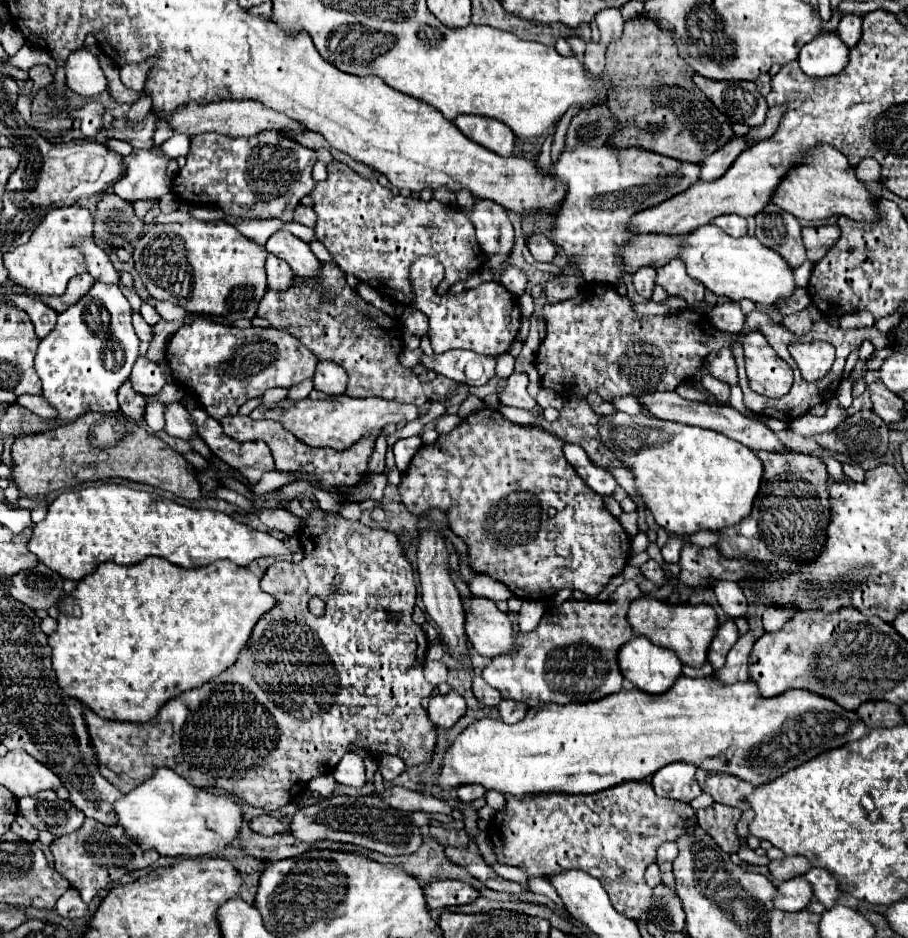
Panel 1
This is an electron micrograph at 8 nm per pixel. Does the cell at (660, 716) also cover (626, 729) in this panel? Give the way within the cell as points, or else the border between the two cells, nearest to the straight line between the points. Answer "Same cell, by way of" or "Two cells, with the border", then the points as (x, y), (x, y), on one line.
Same cell, by way of (642, 720)

